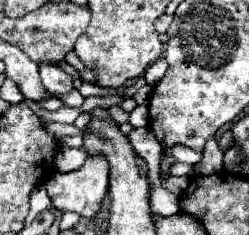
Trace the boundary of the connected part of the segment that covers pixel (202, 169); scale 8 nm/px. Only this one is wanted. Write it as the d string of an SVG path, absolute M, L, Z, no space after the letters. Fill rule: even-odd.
M211 138L207 144L205 144L205 150L203 150L203 158L199 164L193 166L195 172L193 176L205 176L205 174L215 174L217 170L223 168L223 150L219 148L219 144L215 142L215 138Z

